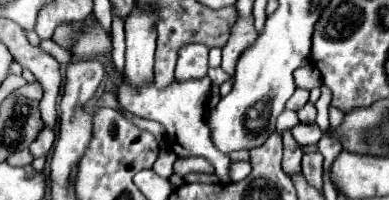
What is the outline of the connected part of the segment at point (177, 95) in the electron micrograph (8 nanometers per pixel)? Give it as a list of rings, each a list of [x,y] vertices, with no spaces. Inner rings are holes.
[[[208,77],[186,83],[174,81],[168,89],[162,91],[156,89],[156,85],[142,87],[142,91],[134,91],[134,87],[126,87],[126,83],[122,83],[118,87],[118,101],[124,109],[132,111],[134,115],[162,123],[166,127],[166,139],[178,157],[192,157],[192,155],[206,157],[214,165],[220,183],[230,183],[230,157],[222,155],[220,151],[214,151],[214,145],[210,143],[210,129],[204,123],[208,93],[210,93]]]

